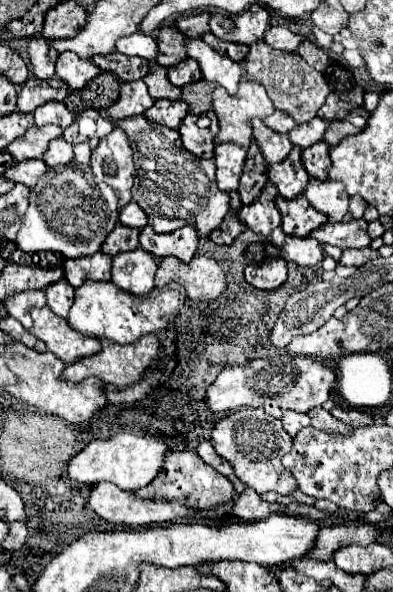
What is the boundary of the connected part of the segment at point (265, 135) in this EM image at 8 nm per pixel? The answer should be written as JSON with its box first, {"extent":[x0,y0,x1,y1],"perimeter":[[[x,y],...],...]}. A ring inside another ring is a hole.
{"extent":[251,118,293,164],"perimeter":[[[253,118],[251,126],[253,126],[253,136],[269,164],[275,164],[275,162],[281,162],[283,158],[287,158],[287,154],[293,148],[293,144],[287,140],[287,134],[279,134],[279,132],[267,128],[263,124],[263,120],[259,120],[259,118]]]}

